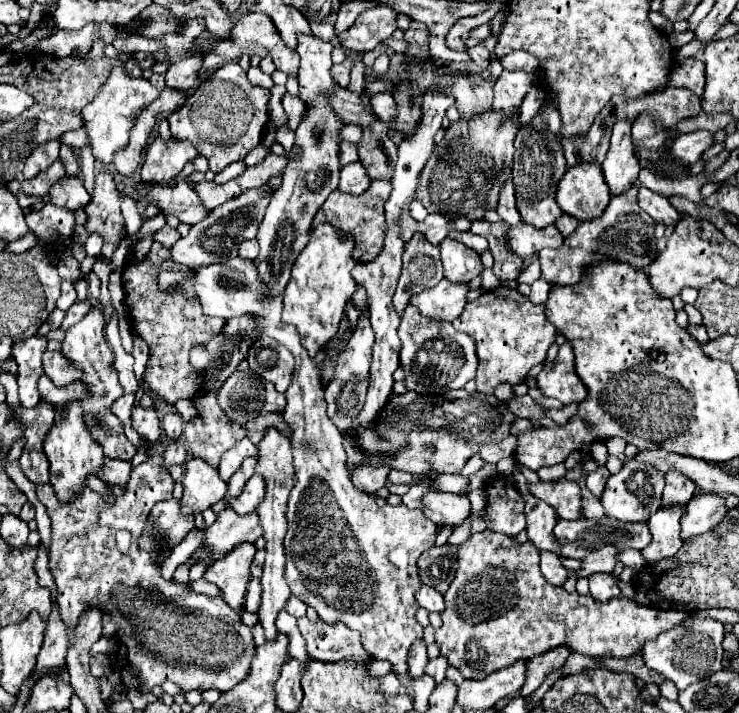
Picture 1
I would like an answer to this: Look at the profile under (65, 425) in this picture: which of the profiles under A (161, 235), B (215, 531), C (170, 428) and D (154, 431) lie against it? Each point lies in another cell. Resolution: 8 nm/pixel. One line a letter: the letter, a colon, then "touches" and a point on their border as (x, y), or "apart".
A: apart
B: apart
C: apart
D: apart

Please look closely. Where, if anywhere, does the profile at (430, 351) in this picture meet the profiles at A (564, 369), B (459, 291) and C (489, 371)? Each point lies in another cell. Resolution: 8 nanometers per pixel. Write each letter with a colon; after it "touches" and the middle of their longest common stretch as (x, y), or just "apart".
A: apart
B: touches (442, 321)
C: touches (474, 343)

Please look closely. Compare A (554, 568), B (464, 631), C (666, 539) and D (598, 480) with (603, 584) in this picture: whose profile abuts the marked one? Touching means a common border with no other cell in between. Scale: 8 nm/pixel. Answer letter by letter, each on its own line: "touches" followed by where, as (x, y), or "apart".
A: apart
B: touches (601, 601)
C: apart
D: apart

